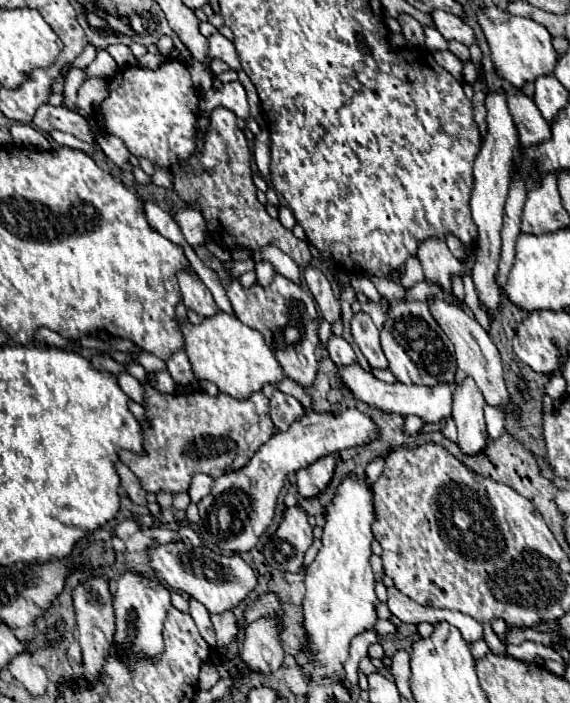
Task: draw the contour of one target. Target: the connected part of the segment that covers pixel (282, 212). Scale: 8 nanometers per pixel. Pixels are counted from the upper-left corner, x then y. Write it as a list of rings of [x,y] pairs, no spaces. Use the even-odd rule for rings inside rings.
[[[280,205],[280,207],[278,207],[278,219],[280,219],[280,223],[282,223],[286,229],[292,229],[292,227],[296,225],[296,219],[294,219],[292,209],[286,207],[286,205]]]

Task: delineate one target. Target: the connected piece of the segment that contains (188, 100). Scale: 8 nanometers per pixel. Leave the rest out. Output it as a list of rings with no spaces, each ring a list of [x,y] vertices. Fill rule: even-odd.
[[[168,59],[156,71],[126,67],[108,81],[108,95],[96,115],[100,131],[120,137],[132,155],[152,161],[156,167],[174,167],[196,149],[198,95],[184,63]]]

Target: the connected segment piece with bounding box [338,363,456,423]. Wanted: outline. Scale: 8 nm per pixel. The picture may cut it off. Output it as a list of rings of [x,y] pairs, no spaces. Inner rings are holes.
[[[358,363],[348,365],[348,367],[338,367],[338,375],[346,383],[346,387],[354,393],[356,399],[362,399],[368,405],[374,405],[374,407],[378,407],[382,411],[394,411],[398,415],[416,415],[424,423],[438,423],[438,421],[448,419],[452,415],[452,399],[454,399],[456,381],[434,385],[434,387],[404,385],[404,383],[388,385],[388,383],[376,379],[372,373],[366,373]]]

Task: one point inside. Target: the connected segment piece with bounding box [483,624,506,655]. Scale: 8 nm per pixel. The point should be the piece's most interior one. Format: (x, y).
(495, 646)

